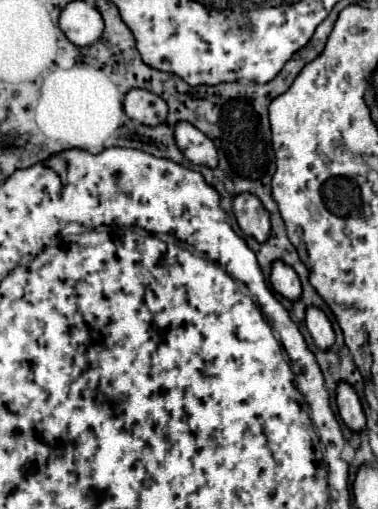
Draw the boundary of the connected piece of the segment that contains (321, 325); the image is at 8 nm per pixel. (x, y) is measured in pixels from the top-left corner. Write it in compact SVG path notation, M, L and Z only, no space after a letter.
M310 306L306 312L306 326L310 330L312 340L316 342L316 346L320 350L326 352L334 346L334 330L332 330L332 324L328 322L328 318L322 310Z

